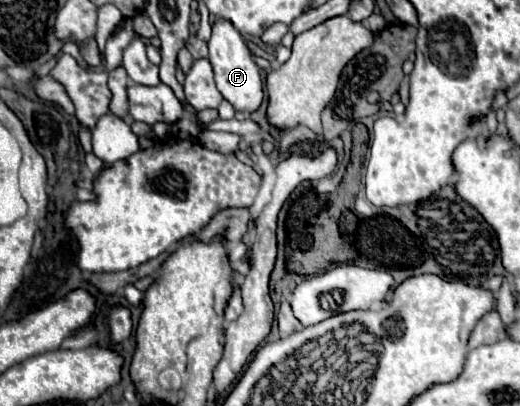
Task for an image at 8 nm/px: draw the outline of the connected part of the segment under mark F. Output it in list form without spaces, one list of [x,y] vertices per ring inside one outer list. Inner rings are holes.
[[[217,19],[213,23],[213,35],[209,41],[209,61],[211,61],[213,71],[215,71],[217,89],[237,111],[253,113],[261,107],[261,103],[263,103],[263,79],[261,79],[259,67],[255,65],[243,37],[229,21]]]

